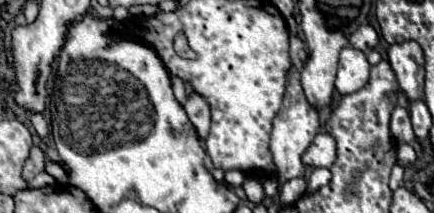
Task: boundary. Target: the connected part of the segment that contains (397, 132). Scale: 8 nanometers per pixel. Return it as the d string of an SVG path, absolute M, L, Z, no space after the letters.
M395 107L391 113L391 135L397 143L411 143L415 139L411 117L405 107Z

